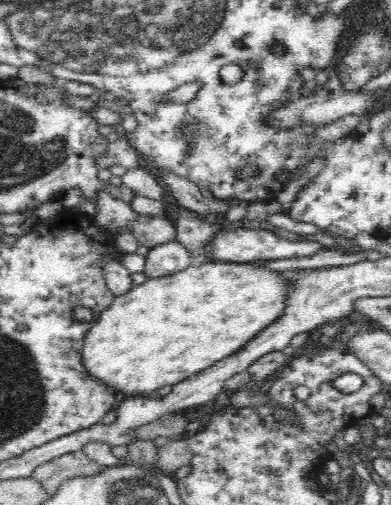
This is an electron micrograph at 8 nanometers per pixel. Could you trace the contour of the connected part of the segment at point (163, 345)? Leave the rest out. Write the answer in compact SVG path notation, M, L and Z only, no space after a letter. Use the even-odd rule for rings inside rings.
M208 261L207 263L198 266L188 266L182 271L177 271L172 275L167 275L160 278L148 278L144 283L135 285L128 290L124 295L118 295L114 301L110 303L108 309L104 309L102 315L95 319L92 323L92 329L85 336L85 345L81 352L82 363L84 367L90 371L90 376L93 379L100 379L102 383L118 389L117 392L124 392L126 397L156 395L156 391L164 386L173 386L184 379L188 379L190 375L196 375L206 369L206 367L214 366L214 363L222 361L222 359L237 353L242 350L242 347L255 339L258 333L272 325L276 319L280 319L280 315L284 315L284 307L286 307L286 299L288 299L288 276L285 273L272 271L266 267L262 267L260 262L215 262Z

